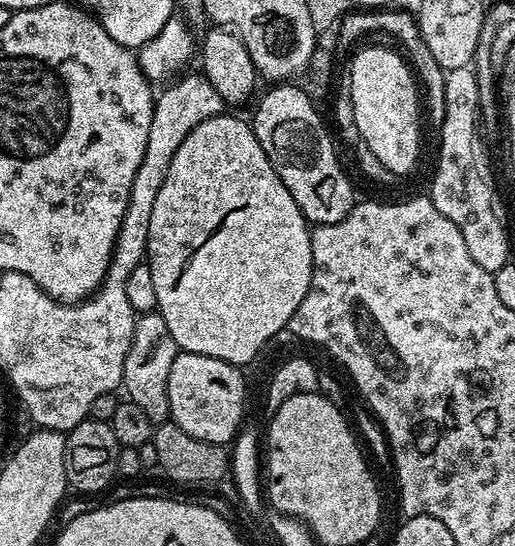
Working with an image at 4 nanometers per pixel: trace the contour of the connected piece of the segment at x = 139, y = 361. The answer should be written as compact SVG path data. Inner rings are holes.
M158 311L141 314L135 323L134 335L131 337L130 351L126 355L121 386L125 396L142 408L146 417L154 425L167 420L169 411L169 377L170 368L180 350L170 335L166 321Z

